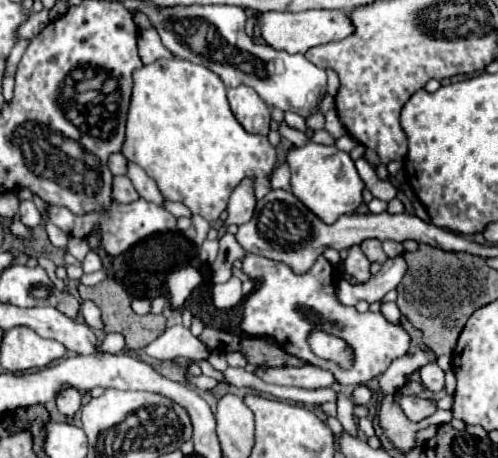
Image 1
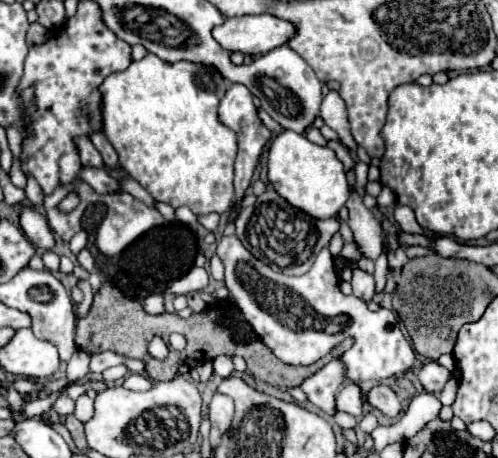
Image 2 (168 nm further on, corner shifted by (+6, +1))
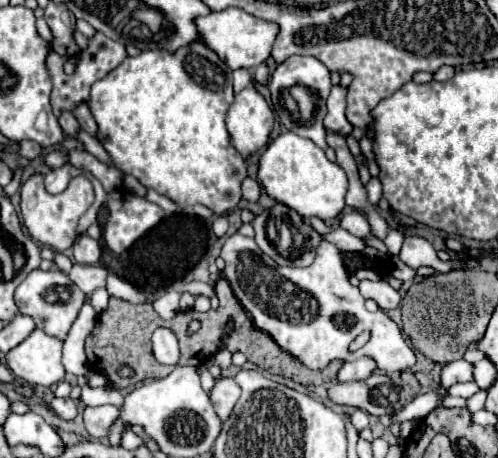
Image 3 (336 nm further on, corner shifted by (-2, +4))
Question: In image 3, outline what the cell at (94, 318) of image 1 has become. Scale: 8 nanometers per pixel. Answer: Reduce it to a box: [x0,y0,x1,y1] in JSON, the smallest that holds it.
[68,263,108,293]

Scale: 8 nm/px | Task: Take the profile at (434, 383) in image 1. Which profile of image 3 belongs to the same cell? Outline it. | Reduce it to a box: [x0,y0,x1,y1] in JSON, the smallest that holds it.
[442,359,474,389]

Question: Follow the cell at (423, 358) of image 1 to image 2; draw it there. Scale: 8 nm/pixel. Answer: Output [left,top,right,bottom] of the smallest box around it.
[336,382,364,418]

